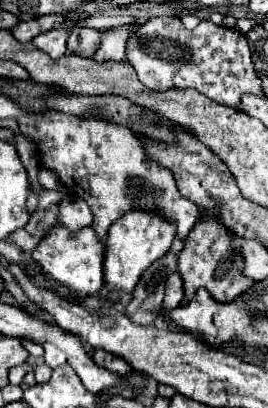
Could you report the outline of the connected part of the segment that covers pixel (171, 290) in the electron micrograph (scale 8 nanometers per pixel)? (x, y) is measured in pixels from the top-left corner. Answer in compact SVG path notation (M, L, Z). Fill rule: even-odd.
M173 272L169 276L169 280L167 280L167 286L165 286L165 302L163 302L163 306L173 308L181 300L183 300L183 280L181 280L181 276L177 272Z

